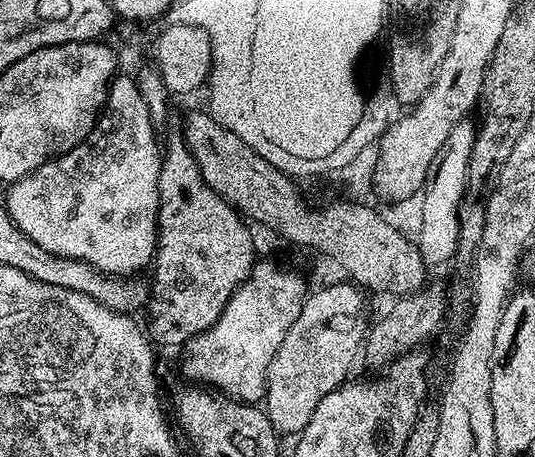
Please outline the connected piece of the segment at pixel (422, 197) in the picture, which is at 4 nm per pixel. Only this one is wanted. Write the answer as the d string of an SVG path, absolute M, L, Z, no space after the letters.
M470 118L462 119L445 137L444 144L433 157L423 190L419 194L419 233L415 244L423 262L428 267L447 264L454 258L457 247L458 218L461 197L464 196L465 180L468 177L469 156L476 141L478 126Z

